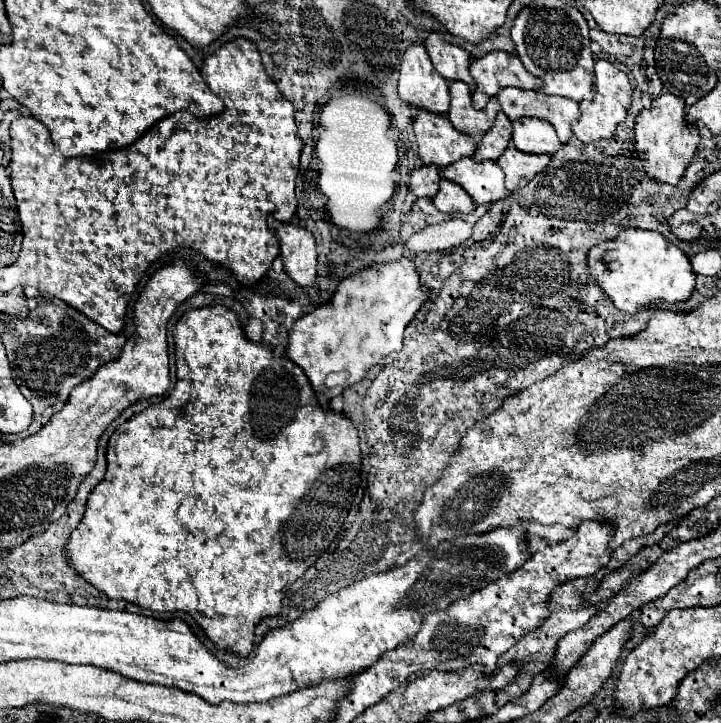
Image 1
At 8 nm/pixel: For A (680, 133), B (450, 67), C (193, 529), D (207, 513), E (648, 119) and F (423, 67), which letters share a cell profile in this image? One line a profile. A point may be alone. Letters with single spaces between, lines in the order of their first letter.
A E
B
C D
F

